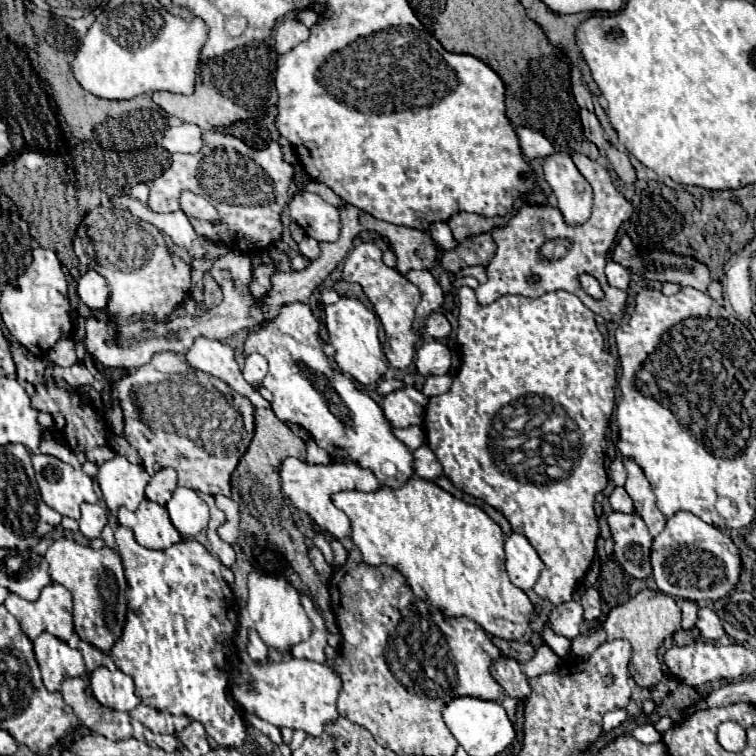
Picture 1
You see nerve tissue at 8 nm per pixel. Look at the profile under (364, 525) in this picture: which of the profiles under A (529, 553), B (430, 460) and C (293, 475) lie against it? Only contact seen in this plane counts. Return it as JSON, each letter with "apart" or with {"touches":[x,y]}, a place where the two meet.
{"A":{"touches":[506,569]},"B":{"touches":[424,478]},"C":{"touches":[343,510]}}

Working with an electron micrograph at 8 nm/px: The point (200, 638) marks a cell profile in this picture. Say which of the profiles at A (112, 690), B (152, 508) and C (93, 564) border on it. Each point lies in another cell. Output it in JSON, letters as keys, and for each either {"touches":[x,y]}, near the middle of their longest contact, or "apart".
{"A":{"touches":[133,683]},"B":{"touches":[145,546]},"C":{"touches":[125,599]}}

